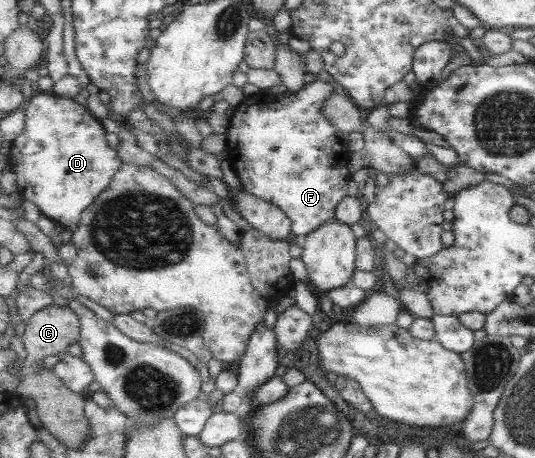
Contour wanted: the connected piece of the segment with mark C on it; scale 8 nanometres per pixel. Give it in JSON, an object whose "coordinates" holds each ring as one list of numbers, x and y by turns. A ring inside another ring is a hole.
{"coordinates":[[49,305,38,312,35,312,26,324,25,332,22,336,27,357,22,363,23,373,31,374,38,367,38,364,49,357,49,355,59,355,68,351,69,346,80,341,81,337,81,320,68,306]]}

